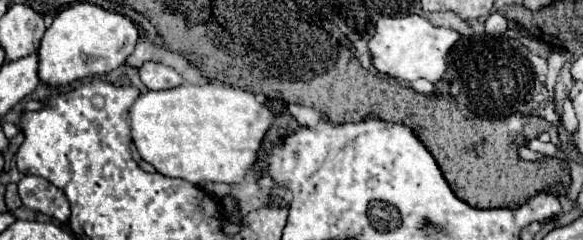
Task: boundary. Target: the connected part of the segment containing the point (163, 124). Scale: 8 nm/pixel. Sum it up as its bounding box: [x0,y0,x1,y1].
[130,83,274,183]

